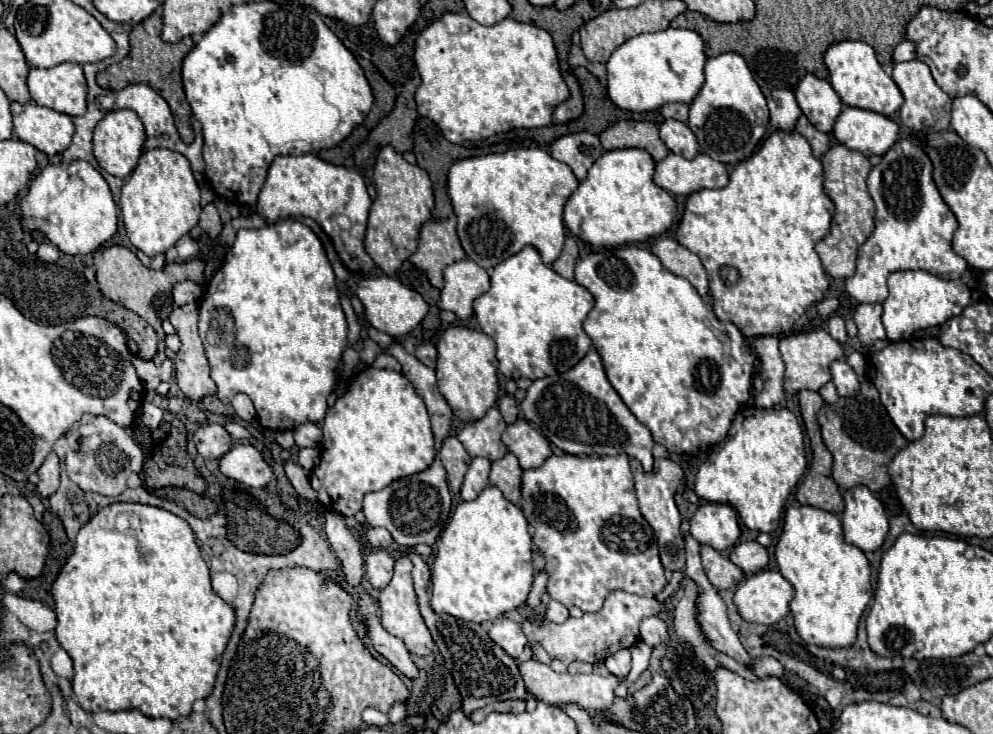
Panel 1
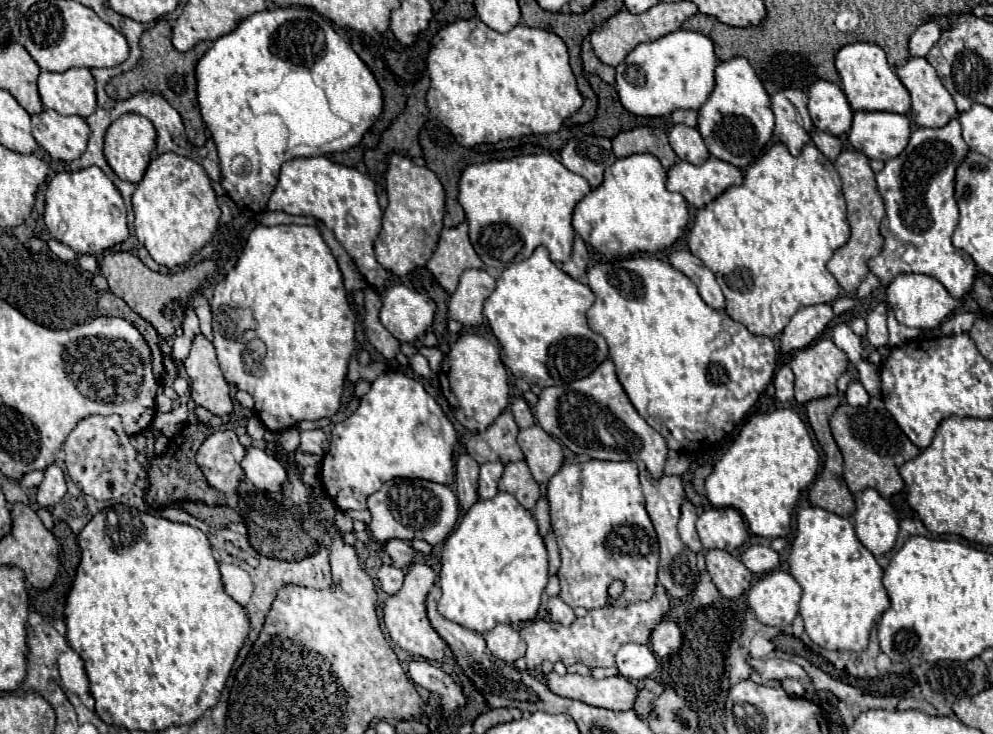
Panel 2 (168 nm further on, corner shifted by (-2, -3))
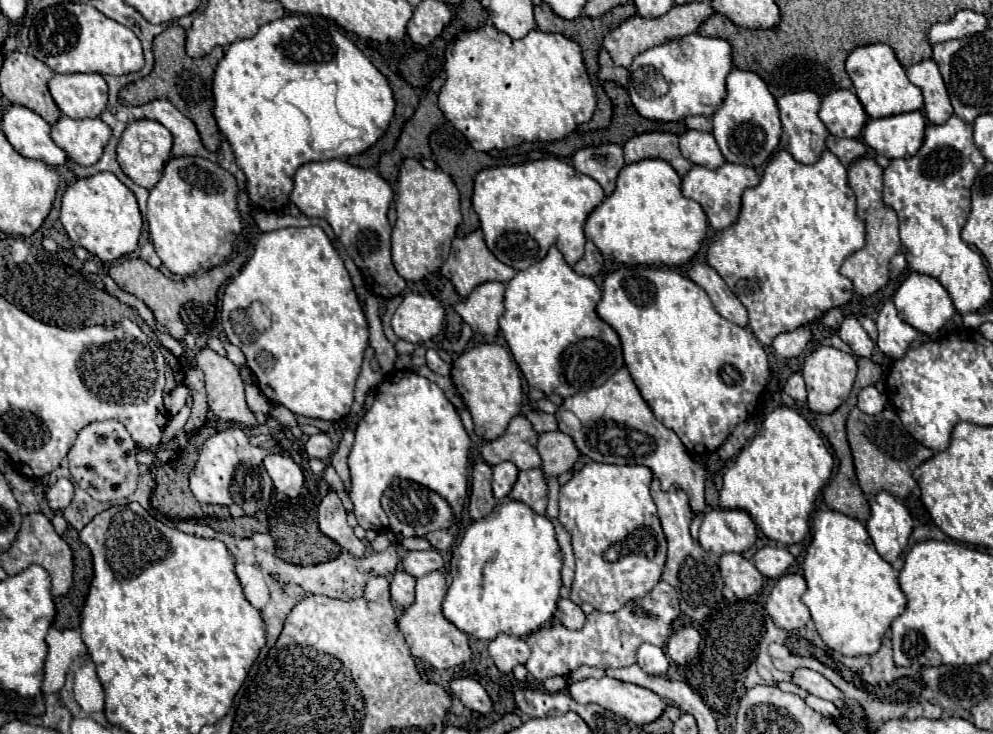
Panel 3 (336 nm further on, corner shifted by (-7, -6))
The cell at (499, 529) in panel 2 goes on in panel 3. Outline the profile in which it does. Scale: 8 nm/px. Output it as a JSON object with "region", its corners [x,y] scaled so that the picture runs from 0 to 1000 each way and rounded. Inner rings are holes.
{"region":[[[508,681],[499,692],[475,711],[465,736],[455,749],[453,782],[455,796],[447,815],[447,839],[465,861],[481,872],[497,872],[504,861],[516,866],[532,866],[540,861],[548,847],[552,847],[560,831],[562,807],[564,807],[564,774],[566,755],[558,733],[558,717],[550,703],[540,700],[528,684]]]}

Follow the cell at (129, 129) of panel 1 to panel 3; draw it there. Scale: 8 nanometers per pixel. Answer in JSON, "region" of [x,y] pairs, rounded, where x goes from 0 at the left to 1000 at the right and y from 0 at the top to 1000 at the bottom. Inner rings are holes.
{"region":[[[137,163],[121,185],[121,193],[119,193],[119,202],[117,202],[119,223],[121,223],[123,234],[133,248],[137,248],[139,253],[145,253],[145,256],[153,259],[157,253],[157,248],[161,245],[161,240],[163,240],[165,223],[171,218],[171,202],[173,202],[173,183],[161,166],[155,166],[155,163]],[[145,191],[149,191],[149,193],[153,193],[157,199],[155,210],[151,210],[151,213],[143,213],[141,210],[141,196]]]}

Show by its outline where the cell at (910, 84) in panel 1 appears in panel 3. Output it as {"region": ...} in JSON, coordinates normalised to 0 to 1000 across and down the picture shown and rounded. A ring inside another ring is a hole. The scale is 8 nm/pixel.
{"region":[[[928,82],[912,95],[914,109],[928,123],[931,131],[931,158],[939,169],[951,169],[959,158],[959,142],[955,134],[955,123],[945,98],[941,82]]]}

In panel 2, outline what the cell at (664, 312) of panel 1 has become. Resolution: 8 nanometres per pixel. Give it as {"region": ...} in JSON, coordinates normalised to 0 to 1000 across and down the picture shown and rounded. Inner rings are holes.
{"region":[[[637,350],[637,353],[625,353],[625,356],[619,356],[617,358],[603,358],[599,364],[595,364],[591,369],[591,388],[595,391],[595,396],[599,399],[599,413],[595,416],[595,421],[591,424],[591,437],[595,443],[595,448],[599,448],[603,456],[609,459],[611,470],[613,470],[613,484],[621,500],[621,514],[623,514],[623,522],[627,525],[629,535],[633,538],[635,549],[639,552],[641,563],[658,582],[662,584],[674,612],[680,612],[680,614],[690,614],[690,612],[704,612],[708,604],[712,606],[718,606],[722,601],[728,598],[728,593],[736,590],[740,584],[740,579],[752,565],[752,560],[760,552],[760,546],[764,544],[764,535],[776,522],[778,516],[778,508],[784,497],[784,489],[780,489],[780,470],[774,459],[764,459],[764,456],[758,456],[750,448],[750,443],[738,437],[730,424],[718,424],[714,416],[710,416],[710,410],[706,407],[706,402],[702,399],[702,391],[700,386],[690,377],[688,372],[684,372],[682,366],[678,366],[674,358],[668,358],[664,353],[658,353],[658,350]]]}

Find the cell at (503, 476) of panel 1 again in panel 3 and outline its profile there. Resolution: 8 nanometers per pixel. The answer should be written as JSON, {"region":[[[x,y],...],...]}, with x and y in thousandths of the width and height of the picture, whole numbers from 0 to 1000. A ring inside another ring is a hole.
{"region":[[[536,638],[536,640],[524,640],[522,654],[516,662],[516,670],[512,673],[516,681],[524,681],[532,687],[540,700],[550,698],[550,681],[552,681],[552,662],[548,657],[546,640]]]}

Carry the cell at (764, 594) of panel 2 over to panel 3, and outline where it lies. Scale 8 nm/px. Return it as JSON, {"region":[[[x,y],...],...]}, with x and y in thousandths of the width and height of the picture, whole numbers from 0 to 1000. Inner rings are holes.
{"region":[[[790,782],[771,815],[771,834],[788,858],[806,858],[816,845],[816,834],[808,820],[812,790],[806,782]]]}

